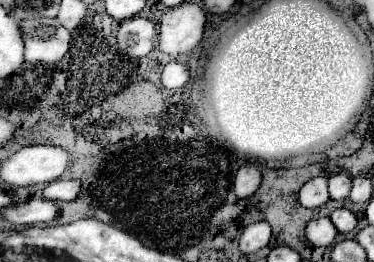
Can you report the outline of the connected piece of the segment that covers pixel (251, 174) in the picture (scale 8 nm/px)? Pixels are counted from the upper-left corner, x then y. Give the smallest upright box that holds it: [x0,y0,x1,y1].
[233,165,261,199]

